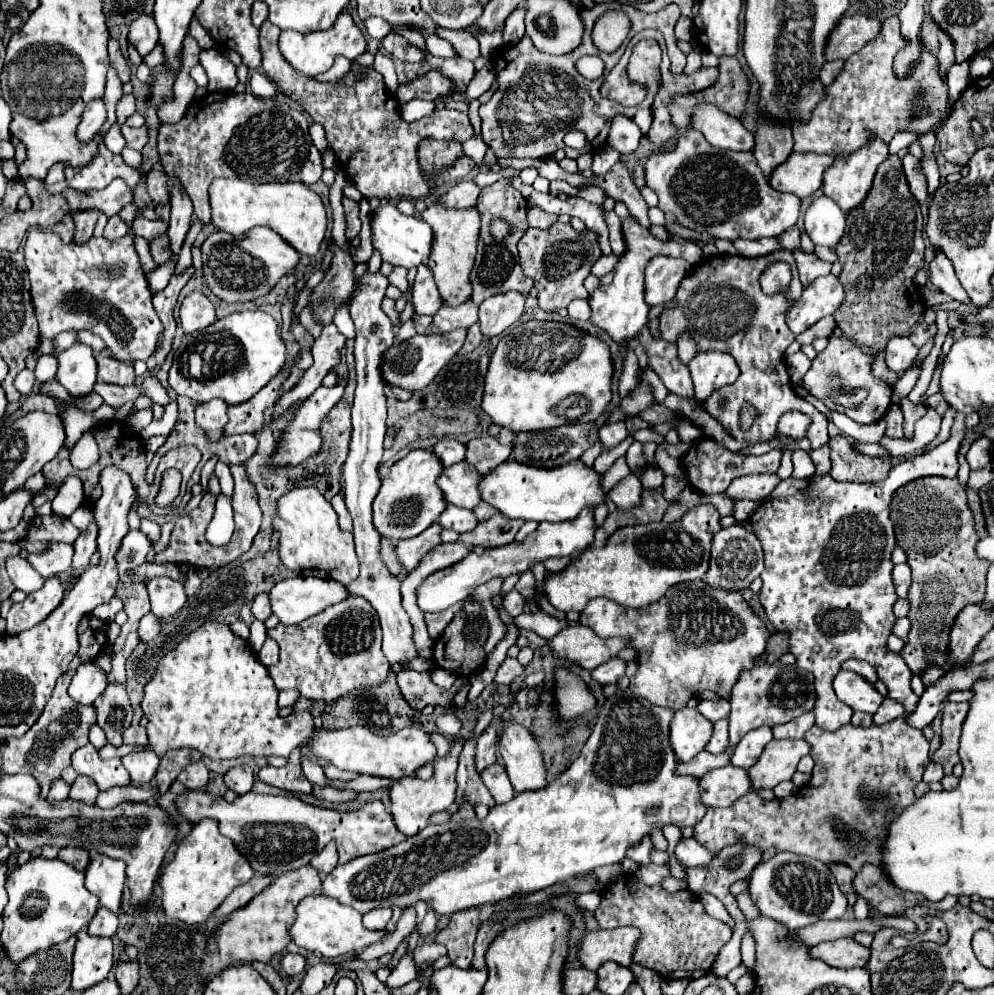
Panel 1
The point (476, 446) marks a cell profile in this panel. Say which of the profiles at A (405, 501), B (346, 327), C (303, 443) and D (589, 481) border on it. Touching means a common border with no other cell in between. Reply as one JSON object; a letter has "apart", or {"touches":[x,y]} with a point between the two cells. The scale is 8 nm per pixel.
{"A":"apart","B":"apart","C":"apart","D":{"touches":[496,467]}}

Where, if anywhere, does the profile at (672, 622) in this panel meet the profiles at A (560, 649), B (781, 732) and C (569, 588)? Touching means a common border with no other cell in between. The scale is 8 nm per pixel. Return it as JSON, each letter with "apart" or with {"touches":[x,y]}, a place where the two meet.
{"A":{"touches":[603,636]},"B":"apart","C":{"touches":[643,606]}}

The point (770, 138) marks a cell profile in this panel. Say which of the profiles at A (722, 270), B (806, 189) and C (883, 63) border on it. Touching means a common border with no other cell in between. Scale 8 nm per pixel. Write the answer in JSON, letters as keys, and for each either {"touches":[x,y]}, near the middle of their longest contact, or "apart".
{"A":"apart","B":{"touches":[780,164]},"C":{"touches":[793,139]}}

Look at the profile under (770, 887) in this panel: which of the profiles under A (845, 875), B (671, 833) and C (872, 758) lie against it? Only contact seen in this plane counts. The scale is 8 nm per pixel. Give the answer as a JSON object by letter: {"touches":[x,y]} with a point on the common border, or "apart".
{"A":{"touches":[836,881]},"B":"apart","C":{"touches":[805,856]}}

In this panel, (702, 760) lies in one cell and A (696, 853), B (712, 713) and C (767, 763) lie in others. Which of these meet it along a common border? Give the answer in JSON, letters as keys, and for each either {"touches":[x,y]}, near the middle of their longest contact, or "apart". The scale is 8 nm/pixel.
{"A":"apart","B":"apart","C":"apart"}

